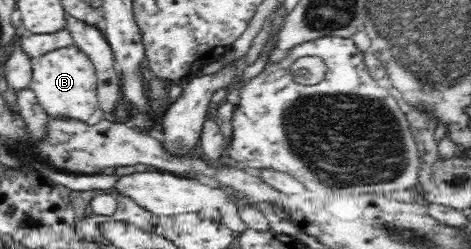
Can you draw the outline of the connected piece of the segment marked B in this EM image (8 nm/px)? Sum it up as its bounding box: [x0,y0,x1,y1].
[30,44,100,122]

